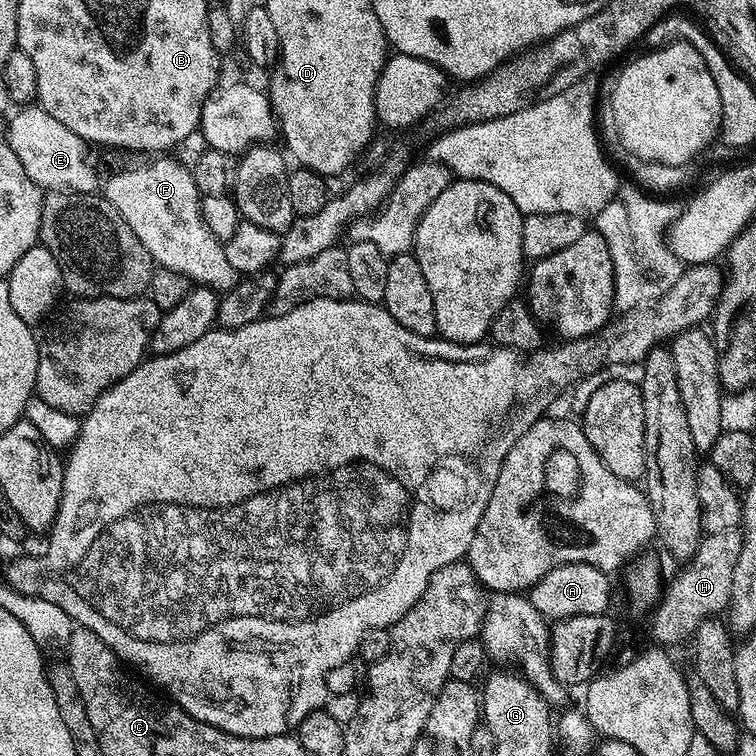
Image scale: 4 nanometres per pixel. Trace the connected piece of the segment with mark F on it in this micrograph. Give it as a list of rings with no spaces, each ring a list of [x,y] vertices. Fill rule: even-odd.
[[[152,158],[149,164],[116,172],[104,184],[102,195],[122,214],[126,226],[138,234],[159,267],[182,274],[189,282],[211,288],[217,294],[230,292],[238,282],[234,266],[226,259],[223,243],[206,230],[200,213],[201,194],[192,180],[192,168],[168,158]]]

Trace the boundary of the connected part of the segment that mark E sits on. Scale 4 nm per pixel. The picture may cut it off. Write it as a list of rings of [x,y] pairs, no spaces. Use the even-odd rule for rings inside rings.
[[[24,106],[12,121],[6,125],[8,141],[18,154],[18,160],[41,190],[71,190],[88,192],[96,180],[96,172],[88,161],[89,145],[74,130],[66,130],[62,122],[50,118],[39,106]]]

